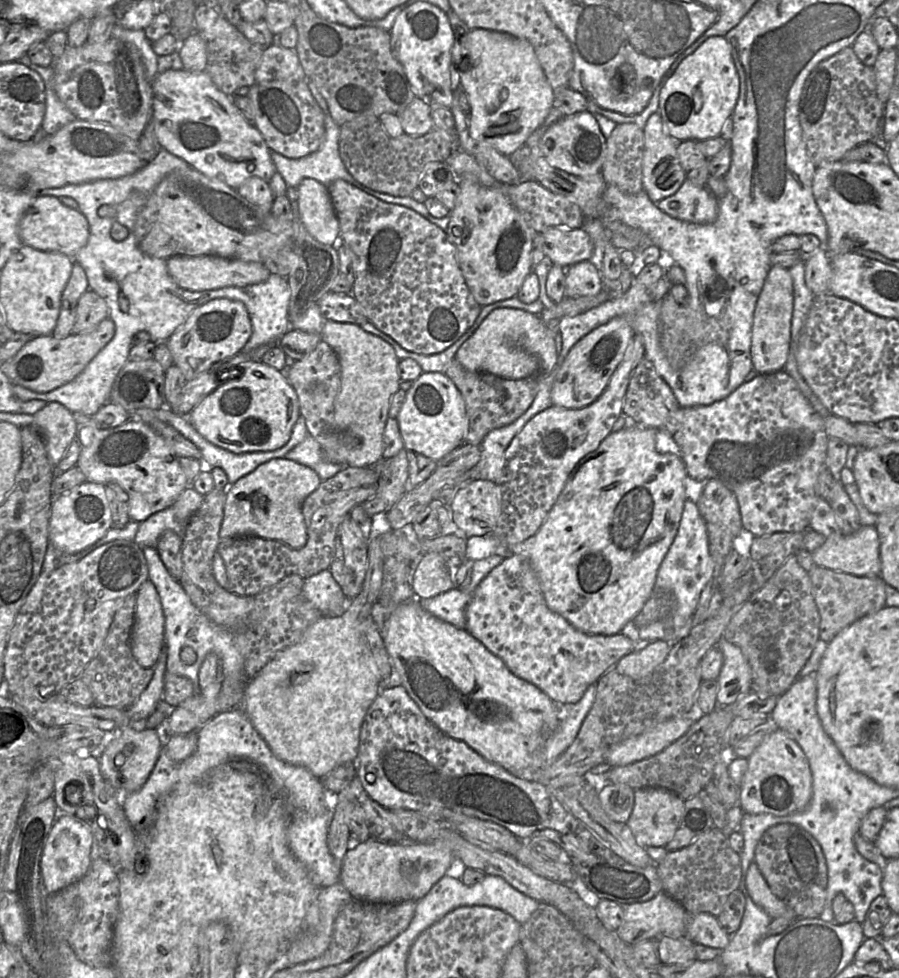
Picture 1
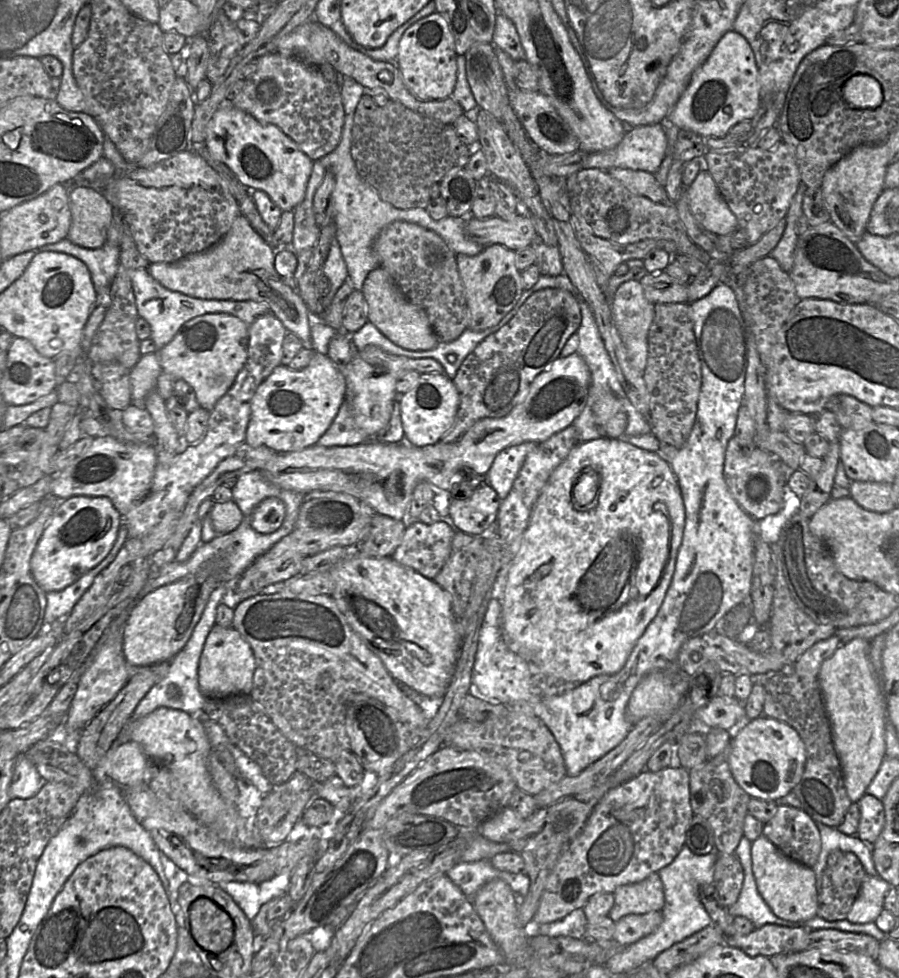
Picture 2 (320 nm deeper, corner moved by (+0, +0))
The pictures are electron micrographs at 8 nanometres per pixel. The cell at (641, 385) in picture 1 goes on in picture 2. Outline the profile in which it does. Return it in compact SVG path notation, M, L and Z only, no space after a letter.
M734 436L729 440L724 461L724 478L735 501L755 520L779 513L784 506L786 477L778 470L777 458L758 448L742 447Z

